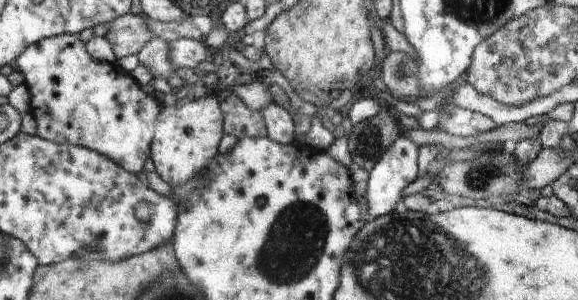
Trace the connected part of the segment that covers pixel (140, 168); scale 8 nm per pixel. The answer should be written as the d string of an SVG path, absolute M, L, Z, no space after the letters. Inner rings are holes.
M64 34L46 38L29 47L16 61L33 93L31 113L38 123L38 134L50 141L84 146L122 164L136 175L143 175L151 157L153 141L164 104L156 95L144 93L142 85L118 62L98 61L88 53L80 35Z

